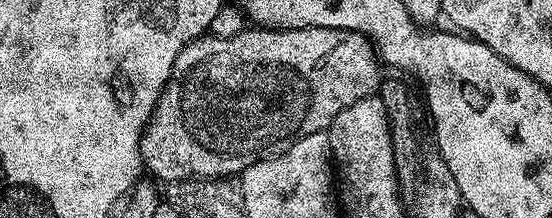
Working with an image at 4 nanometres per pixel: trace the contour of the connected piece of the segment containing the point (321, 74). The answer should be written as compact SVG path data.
M263 25L255 30L259 31L244 29L241 33L237 33L237 37L229 37L228 39L218 39L208 33L193 40L176 57L167 87L157 101L155 112L151 115L151 121L146 130L143 131L143 141L139 146L144 168L148 172L152 171L157 178L163 179L164 184L180 183L186 179L227 179L238 176L245 169L249 169L249 165L253 165L257 161L272 159L289 149L293 149L293 145L297 145L297 141L301 141L301 137L309 137L309 133L327 131L331 122L337 117L337 113L341 113L341 109L349 109L349 105L354 105L355 102L376 94L381 82L381 74L379 75L381 63L370 39L365 38L364 35L359 35L355 31L325 29L324 27L272 29Z

